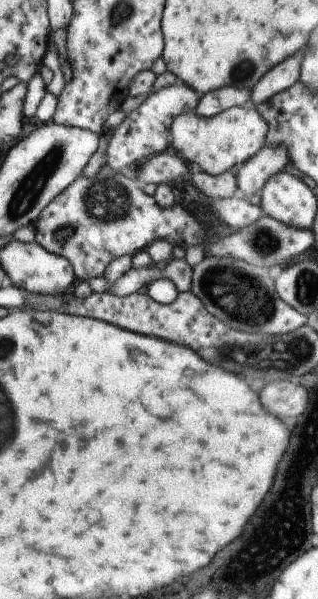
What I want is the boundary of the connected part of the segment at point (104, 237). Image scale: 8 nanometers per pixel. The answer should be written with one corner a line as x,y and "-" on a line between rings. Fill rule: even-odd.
103,164
92,177
77,176
41,210
32,223
33,239
45,251
66,259
73,270
76,282
87,281
101,276
114,257
131,256
145,250
154,241
163,240
172,248
180,247
184,251
191,245
203,245
206,225
178,202
174,201
169,207
161,207
153,196
148,196
141,190
136,181

